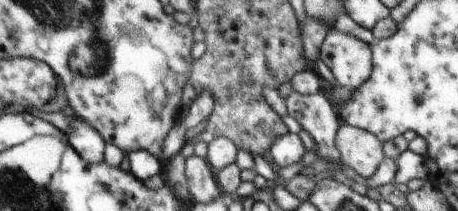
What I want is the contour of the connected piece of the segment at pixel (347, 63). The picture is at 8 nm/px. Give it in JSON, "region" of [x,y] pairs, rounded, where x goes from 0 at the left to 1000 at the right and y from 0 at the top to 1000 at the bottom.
{"region":[[[718,137],[701,209],[697,265],[740,403],[766,431],[797,398],[810,365],[810,227],[766,161]]]}

